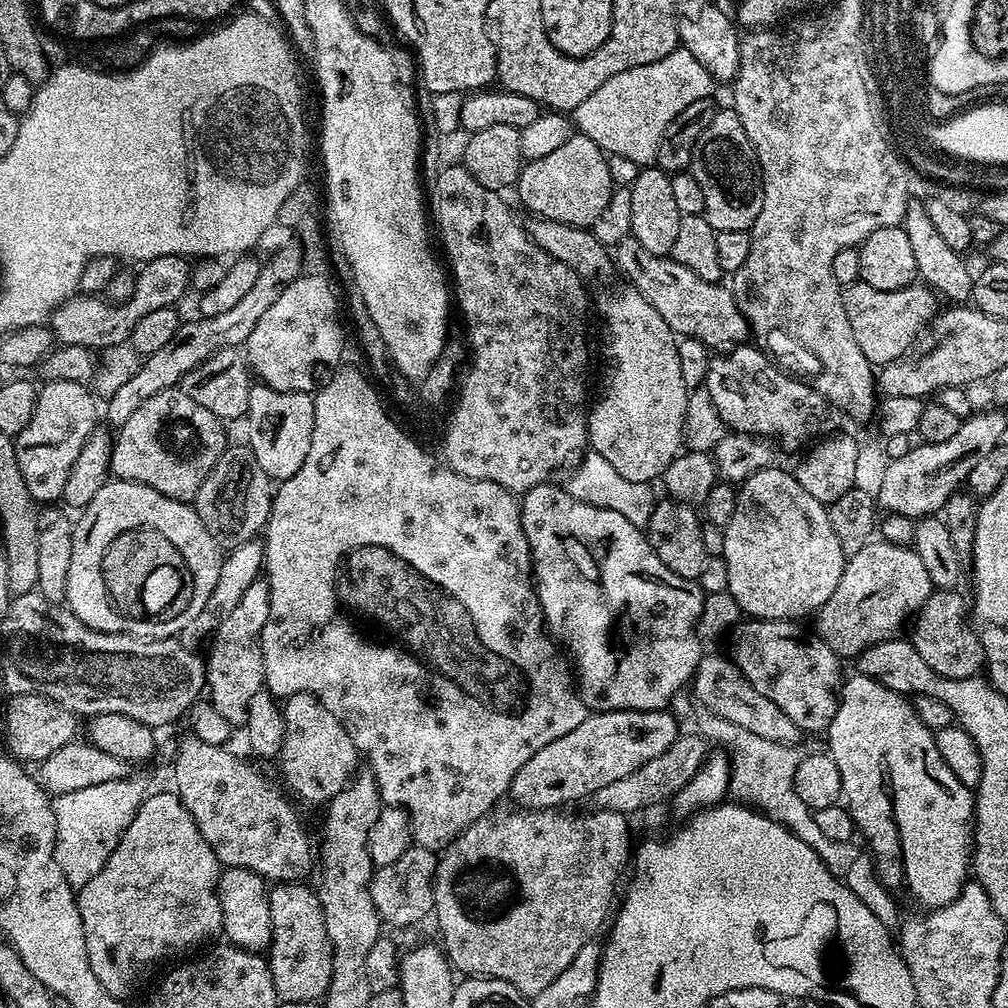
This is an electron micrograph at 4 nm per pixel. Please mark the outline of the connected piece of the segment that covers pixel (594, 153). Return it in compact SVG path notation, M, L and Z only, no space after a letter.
M573 134L558 150L546 154L546 158L529 160L520 170L520 179L514 192L532 211L533 217L554 222L566 222L570 226L588 228L606 210L614 191L608 169L608 156L594 141Z

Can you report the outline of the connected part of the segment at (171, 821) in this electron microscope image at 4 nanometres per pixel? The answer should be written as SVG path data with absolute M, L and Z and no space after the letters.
M175 791L156 792L153 796L152 793L145 795L144 801L140 803L140 808L130 822L130 826L126 826L126 830L122 834L114 854L110 854L106 866L102 866L102 870L98 870L98 874L94 874L94 878L90 878L90 882L86 882L86 886L82 886L78 890L80 917L84 923L86 954L90 962L90 970L94 970L94 975L98 978L98 982L102 982L102 986L106 986L106 990L111 996L127 997L127 992L139 982L140 975L151 964L158 963L163 956L172 956L175 952L184 952L187 948L192 948L195 944L200 944L203 940L210 939L215 932L219 933L223 929L222 906L218 898L218 890L216 889L220 881L221 871L222 865L217 860L214 850L210 850L210 846L206 842L206 838L202 838L198 826L194 826L194 818L190 818L186 806L182 806L180 797L176 795Z

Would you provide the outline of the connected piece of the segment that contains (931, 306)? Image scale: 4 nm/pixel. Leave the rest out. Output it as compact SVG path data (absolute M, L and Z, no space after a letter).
M857 282L843 289L846 318L854 329L854 338L873 366L883 366L899 360L918 337L932 323L937 315L937 293L920 282L913 282L907 288L887 292L874 290L874 286Z

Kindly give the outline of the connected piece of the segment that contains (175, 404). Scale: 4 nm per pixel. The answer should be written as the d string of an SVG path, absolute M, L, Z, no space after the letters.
M179 387L162 390L154 394L154 398L146 398L146 402L142 402L142 406L138 406L138 410L134 410L134 414L130 414L130 418L126 418L126 422L115 433L111 475L118 480L150 486L171 500L195 501L198 486L202 486L206 474L210 474L214 462L218 462L226 447L224 428L225 425L214 414L210 414L206 406L198 406L194 398L186 398Z

